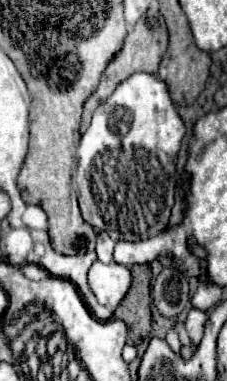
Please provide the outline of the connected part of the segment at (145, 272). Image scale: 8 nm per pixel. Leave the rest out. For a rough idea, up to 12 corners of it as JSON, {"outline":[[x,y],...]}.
{"outline":[[131,267],[133,283],[113,317],[133,337],[151,331],[151,267]]}

